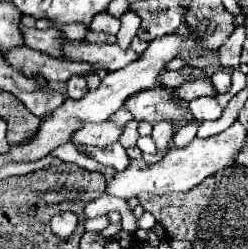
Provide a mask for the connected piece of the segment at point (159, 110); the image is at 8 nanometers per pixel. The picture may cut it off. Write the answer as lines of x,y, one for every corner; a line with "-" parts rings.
153,88
141,94
135,94
133,98
129,98
129,102
125,102
125,108
133,112
137,122
145,120
149,124
157,124
161,120
169,120
181,126
197,122
191,110
187,106
181,106
175,100
175,96
163,88

